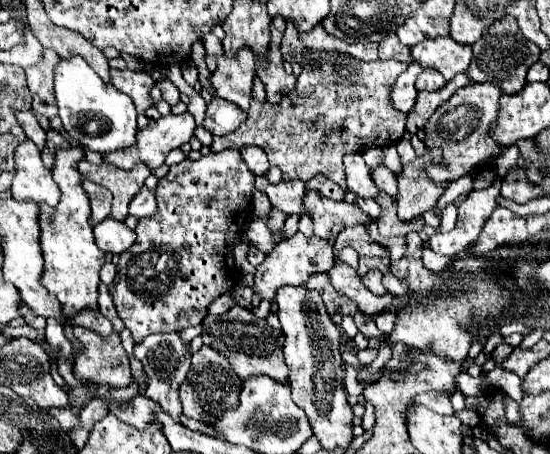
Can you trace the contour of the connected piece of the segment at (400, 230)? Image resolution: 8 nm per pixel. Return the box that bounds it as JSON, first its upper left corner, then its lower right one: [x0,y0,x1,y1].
[377,200,425,238]

